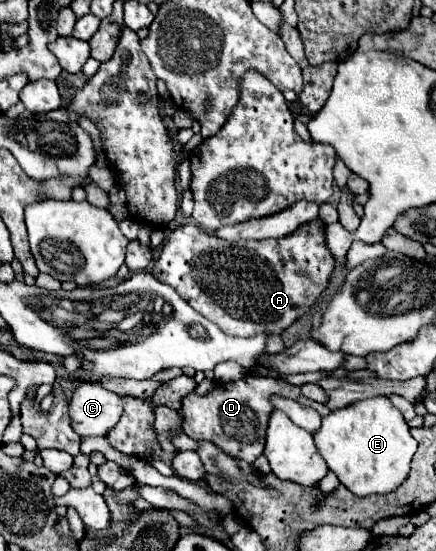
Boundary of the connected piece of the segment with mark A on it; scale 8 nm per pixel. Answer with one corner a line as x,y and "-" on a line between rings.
316,218
314,222
302,224
288,236
266,238
266,240
238,240
228,242
216,234
208,234
194,224
176,228
160,250
158,260
152,266
152,274
172,286
196,312
216,322
234,336
254,336
260,332
282,334
296,318
306,314
318,296
328,286
328,278
334,270
334,256
330,254
324,240
326,224

